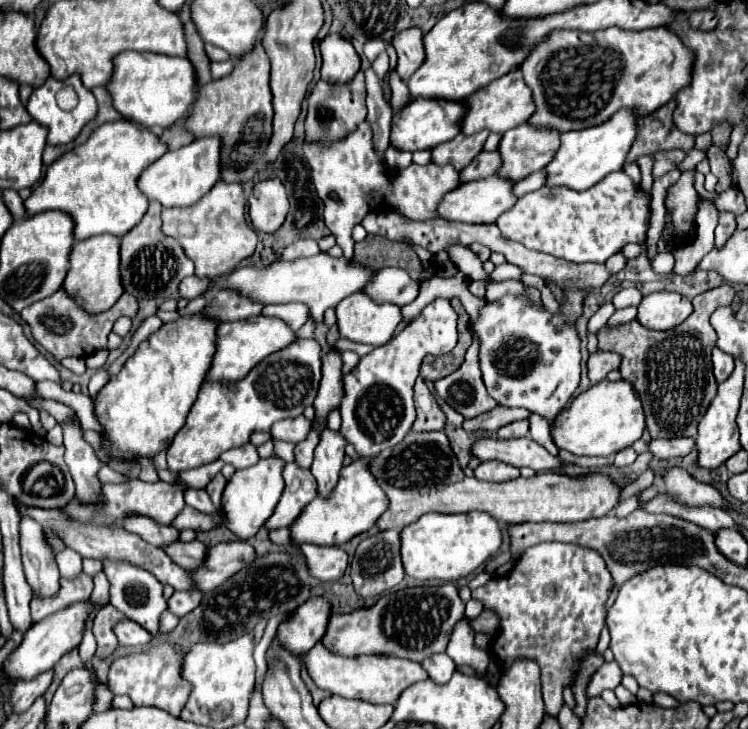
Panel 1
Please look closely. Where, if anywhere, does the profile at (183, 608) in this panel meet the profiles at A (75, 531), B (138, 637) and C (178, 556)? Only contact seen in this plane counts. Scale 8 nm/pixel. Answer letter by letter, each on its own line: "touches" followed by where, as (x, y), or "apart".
A: touches (185, 590)
B: apart
C: apart

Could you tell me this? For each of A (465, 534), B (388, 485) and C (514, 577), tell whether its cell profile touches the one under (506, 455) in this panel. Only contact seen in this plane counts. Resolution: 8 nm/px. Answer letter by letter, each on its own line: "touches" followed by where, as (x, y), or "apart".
A: apart
B: touches (544, 470)
C: apart

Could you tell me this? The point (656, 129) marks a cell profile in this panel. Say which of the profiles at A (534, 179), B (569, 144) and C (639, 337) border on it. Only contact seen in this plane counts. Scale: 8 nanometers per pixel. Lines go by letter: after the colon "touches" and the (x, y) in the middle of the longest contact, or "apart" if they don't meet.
A: apart
B: touches (633, 140)
C: apart

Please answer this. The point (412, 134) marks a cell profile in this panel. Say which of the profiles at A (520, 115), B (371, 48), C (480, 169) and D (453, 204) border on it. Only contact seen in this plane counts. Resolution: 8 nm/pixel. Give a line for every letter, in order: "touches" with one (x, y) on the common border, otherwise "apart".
A: touches (462, 117)
B: apart
C: apart
D: apart

